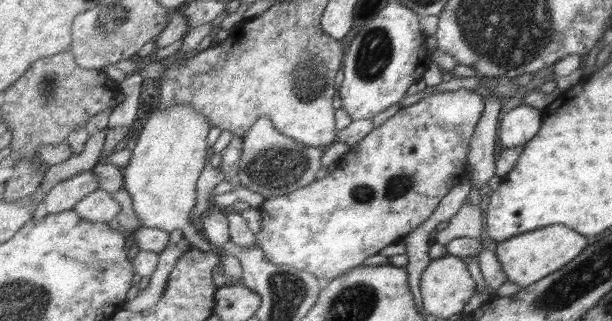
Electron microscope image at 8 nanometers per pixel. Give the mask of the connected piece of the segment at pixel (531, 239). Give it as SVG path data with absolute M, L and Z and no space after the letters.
M554 224L501 241L497 243L495 252L507 279L524 288L570 263L586 246L588 239L584 235L566 225Z

